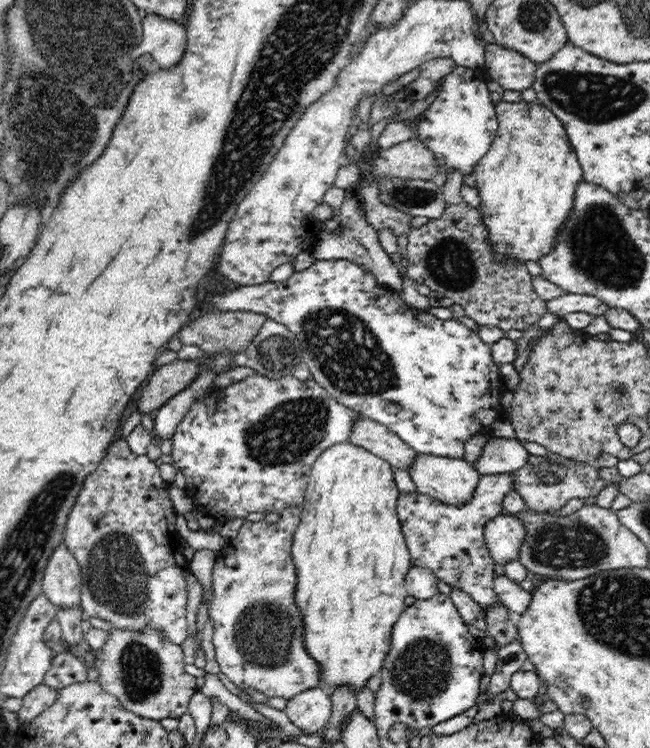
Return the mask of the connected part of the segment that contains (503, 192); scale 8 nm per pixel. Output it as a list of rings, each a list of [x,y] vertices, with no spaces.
[[[500,101],[499,104],[495,106],[495,112],[497,113],[497,121],[499,125],[497,126],[496,136],[492,140],[492,144],[488,149],[488,152],[478,161],[478,166],[476,166],[476,185],[480,193],[480,198],[482,198],[482,205],[479,208],[481,210],[481,215],[484,224],[488,227],[489,240],[493,244],[493,252],[497,254],[498,259],[501,255],[507,255],[508,257],[519,258],[522,262],[526,260],[538,260],[540,256],[548,254],[556,242],[556,234],[558,234],[558,228],[562,226],[562,222],[568,218],[570,210],[572,210],[572,204],[574,202],[574,194],[578,183],[583,179],[583,171],[581,170],[578,159],[576,158],[576,153],[572,151],[572,145],[568,141],[568,133],[564,129],[564,125],[560,122],[560,119],[554,115],[548,108],[545,108],[540,103],[528,103],[525,101],[521,102],[506,102]]]

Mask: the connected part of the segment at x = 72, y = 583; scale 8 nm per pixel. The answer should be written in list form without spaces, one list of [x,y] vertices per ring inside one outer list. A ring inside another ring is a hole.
[[[64,544],[56,548],[45,568],[43,594],[56,607],[80,607],[81,604],[81,571],[76,557]]]

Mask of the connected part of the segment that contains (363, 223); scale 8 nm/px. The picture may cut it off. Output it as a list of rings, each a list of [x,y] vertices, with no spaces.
[[[351,189],[345,190],[345,199],[340,208],[340,222],[341,231],[339,233],[328,233],[328,231],[320,230],[310,251],[311,255],[318,260],[350,260],[370,271],[383,288],[400,293],[402,290],[402,276],[398,271],[399,266],[393,264],[390,255],[382,249],[379,234],[368,223],[366,215],[364,215],[364,209],[362,209],[360,201],[356,199]]]

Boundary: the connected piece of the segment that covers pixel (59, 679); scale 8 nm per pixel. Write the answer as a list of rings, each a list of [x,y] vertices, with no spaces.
[[[65,651],[56,654],[45,676],[45,684],[60,690],[71,684],[87,683],[88,668],[76,656]]]

